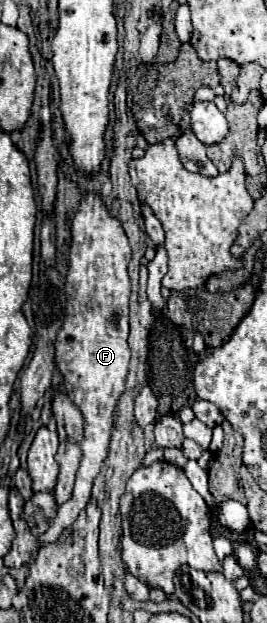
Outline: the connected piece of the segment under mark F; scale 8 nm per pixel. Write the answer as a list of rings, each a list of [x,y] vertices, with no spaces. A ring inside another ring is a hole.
[[[85,194],[71,220],[69,272],[65,280],[67,314],[63,320],[63,328],[59,330],[55,340],[55,364],[65,378],[67,394],[81,408],[85,418],[85,438],[81,442],[83,460],[77,470],[71,500],[59,508],[49,530],[37,538],[39,546],[57,542],[63,530],[77,520],[81,510],[85,510],[91,498],[93,480],[97,478],[103,460],[107,458],[111,438],[109,430],[113,428],[113,410],[125,390],[125,378],[131,358],[131,350],[127,344],[131,296],[131,278],[127,272],[129,260],[131,246],[123,224],[115,216],[111,216],[101,194]]]

